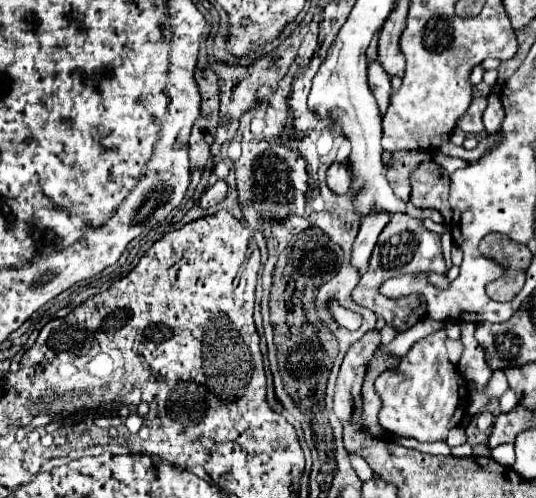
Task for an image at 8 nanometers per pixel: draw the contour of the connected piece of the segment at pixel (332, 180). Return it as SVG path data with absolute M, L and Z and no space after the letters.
M333 162L327 170L327 186L335 194L345 194L351 188L351 170L349 162Z

